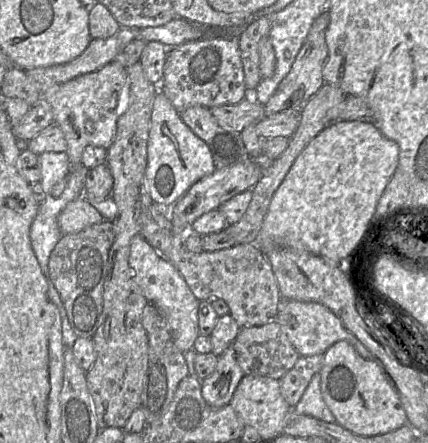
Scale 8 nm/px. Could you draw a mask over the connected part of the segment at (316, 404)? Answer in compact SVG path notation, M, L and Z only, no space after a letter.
M320 373L313 375L300 401L293 407L293 410L297 414L311 416L328 423L336 422L333 413L322 396Z

